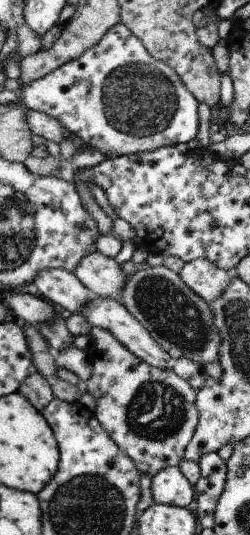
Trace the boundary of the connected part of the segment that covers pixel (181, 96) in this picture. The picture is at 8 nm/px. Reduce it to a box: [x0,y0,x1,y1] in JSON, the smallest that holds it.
[20,24,200,156]

